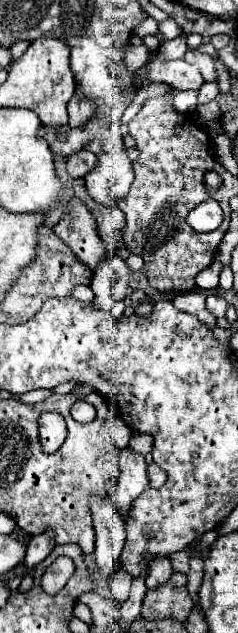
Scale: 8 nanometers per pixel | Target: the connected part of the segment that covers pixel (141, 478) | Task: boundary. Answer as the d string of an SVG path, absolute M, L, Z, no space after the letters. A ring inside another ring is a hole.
M123 448L119 458L119 478L115 483L109 484L110 496L115 500L123 520L129 518L133 500L141 496L145 488L149 488L145 458L131 448Z

